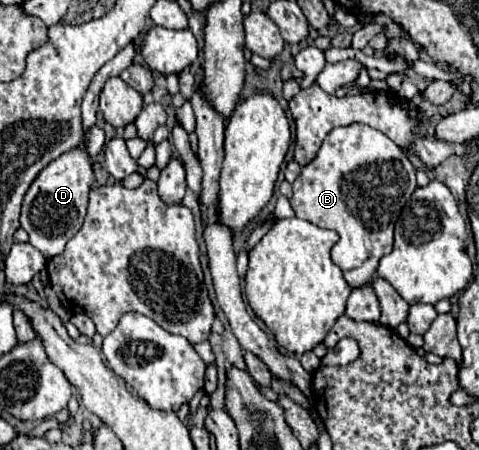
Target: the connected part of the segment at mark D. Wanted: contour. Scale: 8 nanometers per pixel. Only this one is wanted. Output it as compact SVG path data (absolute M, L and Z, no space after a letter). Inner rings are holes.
M80 142L80 146L54 160L54 164L48 164L28 188L22 204L20 224L28 232L30 244L46 258L62 254L66 242L78 232L78 228L82 228L88 208L88 192L92 190L94 180L96 176L86 142Z

